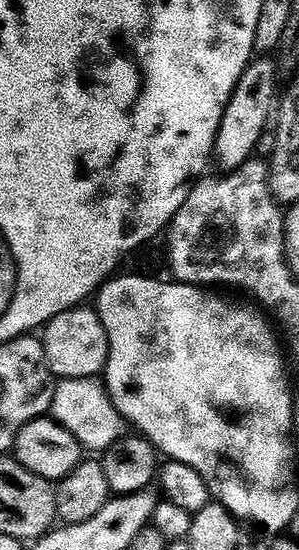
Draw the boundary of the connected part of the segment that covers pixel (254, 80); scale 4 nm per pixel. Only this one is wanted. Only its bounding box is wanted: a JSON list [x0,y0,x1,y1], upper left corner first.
[215,57,276,172]

